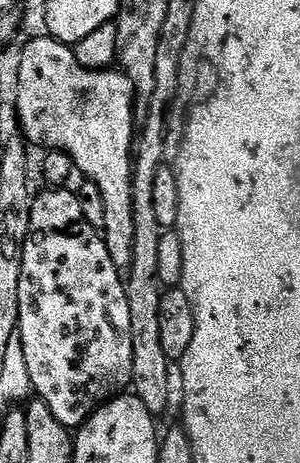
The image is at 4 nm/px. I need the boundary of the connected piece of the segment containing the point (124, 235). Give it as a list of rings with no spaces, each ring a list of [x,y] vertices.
[[[43,36],[43,38],[34,38],[22,50],[22,55],[18,58],[18,122],[22,125],[21,133],[24,135],[25,141],[31,147],[43,146],[43,151],[49,152],[59,150],[64,152],[74,161],[74,169],[87,182],[94,182],[96,188],[100,188],[100,196],[104,200],[104,228],[100,231],[106,240],[108,248],[108,256],[112,256],[112,264],[116,264],[116,268],[123,272],[130,269],[133,254],[133,176],[134,176],[134,158],[132,155],[136,150],[136,126],[134,130],[134,118],[136,119],[136,95],[132,84],[126,79],[126,75],[121,69],[109,68],[105,70],[89,70],[82,67],[80,62],[76,60],[73,49],[67,43],[57,42],[55,38]]]

